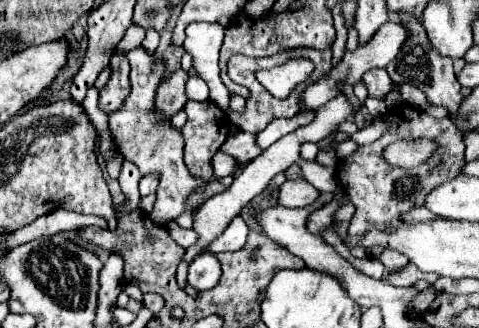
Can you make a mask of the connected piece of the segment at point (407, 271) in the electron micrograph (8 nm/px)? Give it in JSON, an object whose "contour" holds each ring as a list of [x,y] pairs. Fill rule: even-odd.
{"contour":[[[405,265],[405,269],[401,269],[401,271],[397,271],[397,273],[391,273],[389,277],[387,277],[387,281],[389,283],[393,283],[393,285],[399,285],[399,287],[409,287],[409,285],[415,285],[417,281],[427,281],[427,283],[435,283],[439,277],[437,275],[433,275],[433,273],[423,273],[423,271],[419,271],[415,265]]]}

